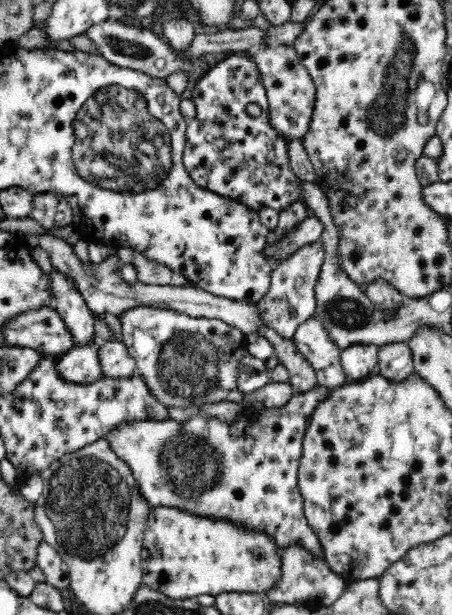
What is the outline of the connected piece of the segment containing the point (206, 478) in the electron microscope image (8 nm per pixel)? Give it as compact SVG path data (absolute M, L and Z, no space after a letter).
M316 386L314 390L295 394L284 407L267 409L264 416L255 420L244 413L232 424L200 414L192 416L186 424L178 424L171 418L122 424L106 439L112 450L131 468L138 488L150 506L176 507L200 516L230 519L242 527L270 533L281 549L298 543L323 559L320 543L303 513L303 500L297 486L305 430L314 407L326 395L329 395L328 388Z

